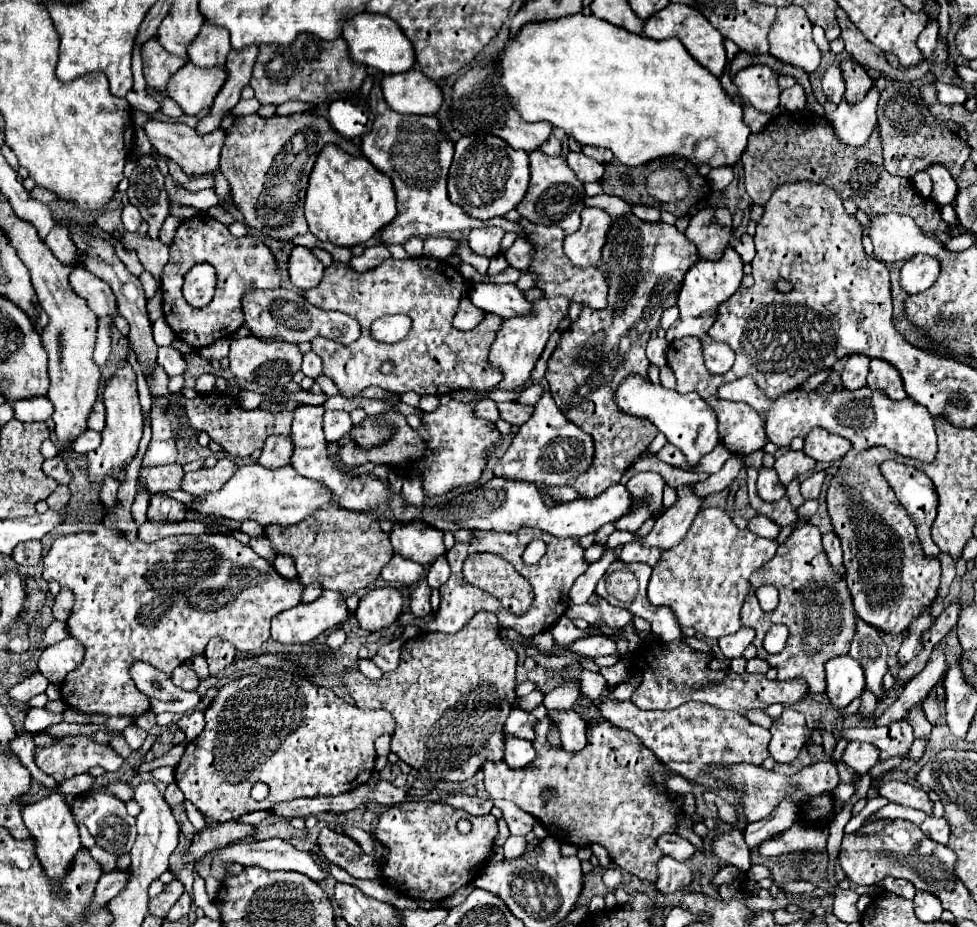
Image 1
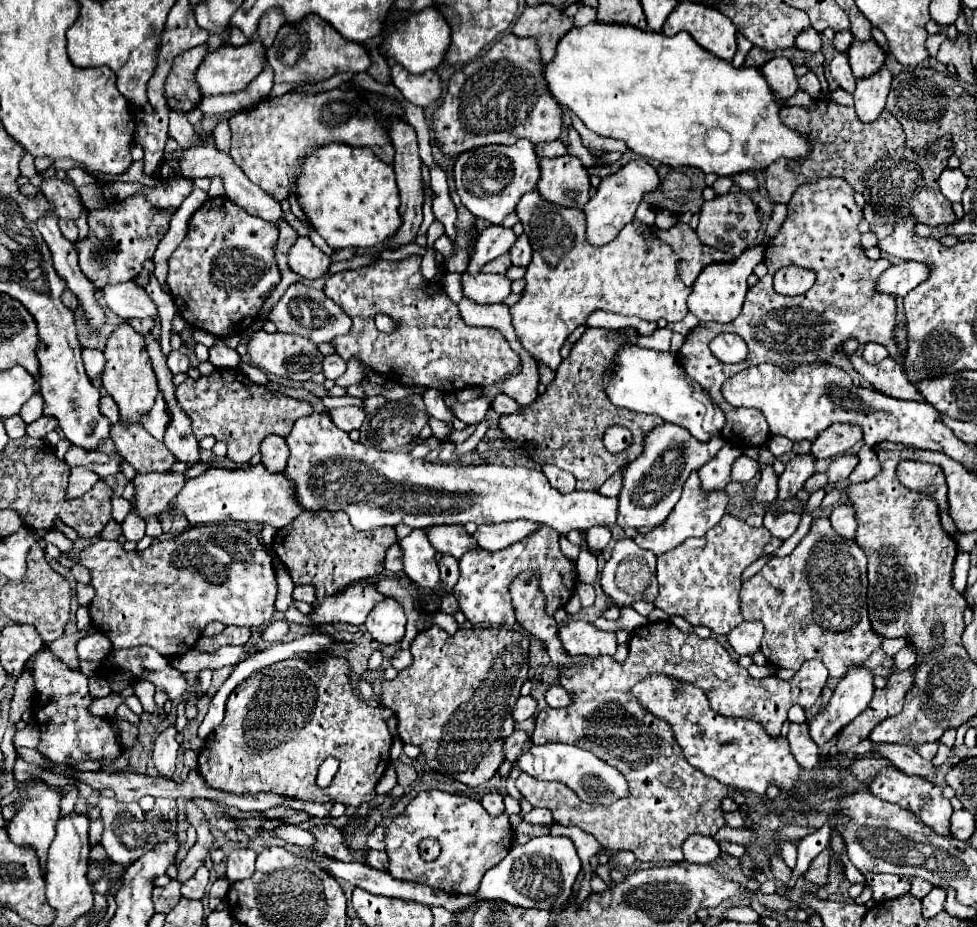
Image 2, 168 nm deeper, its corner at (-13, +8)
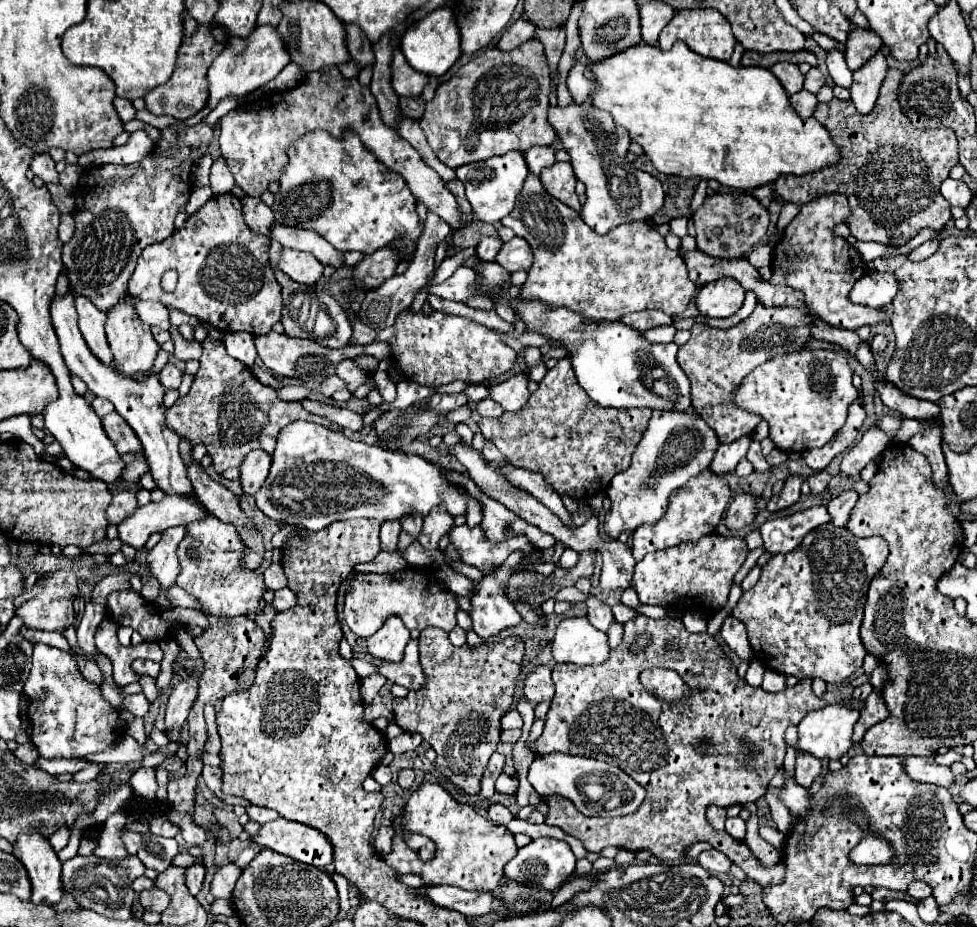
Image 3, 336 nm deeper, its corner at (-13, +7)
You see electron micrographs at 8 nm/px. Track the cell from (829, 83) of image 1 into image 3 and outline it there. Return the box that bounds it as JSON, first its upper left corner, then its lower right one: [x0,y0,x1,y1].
[829,48,851,88]

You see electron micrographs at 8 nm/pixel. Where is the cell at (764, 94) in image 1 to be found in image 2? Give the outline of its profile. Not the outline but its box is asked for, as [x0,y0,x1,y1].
[761,57,799,99]

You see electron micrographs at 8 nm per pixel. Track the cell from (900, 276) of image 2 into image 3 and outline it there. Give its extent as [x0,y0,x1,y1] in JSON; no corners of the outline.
[849,272,899,308]

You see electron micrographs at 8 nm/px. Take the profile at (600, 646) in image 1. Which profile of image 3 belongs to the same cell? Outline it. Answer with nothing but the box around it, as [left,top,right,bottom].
[551,618,609,664]

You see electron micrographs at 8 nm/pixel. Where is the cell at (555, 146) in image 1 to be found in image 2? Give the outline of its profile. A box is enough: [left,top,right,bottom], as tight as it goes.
[535,141,567,157]

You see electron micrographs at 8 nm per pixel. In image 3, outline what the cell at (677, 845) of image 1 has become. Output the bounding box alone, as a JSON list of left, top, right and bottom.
[697,848,731,874]

